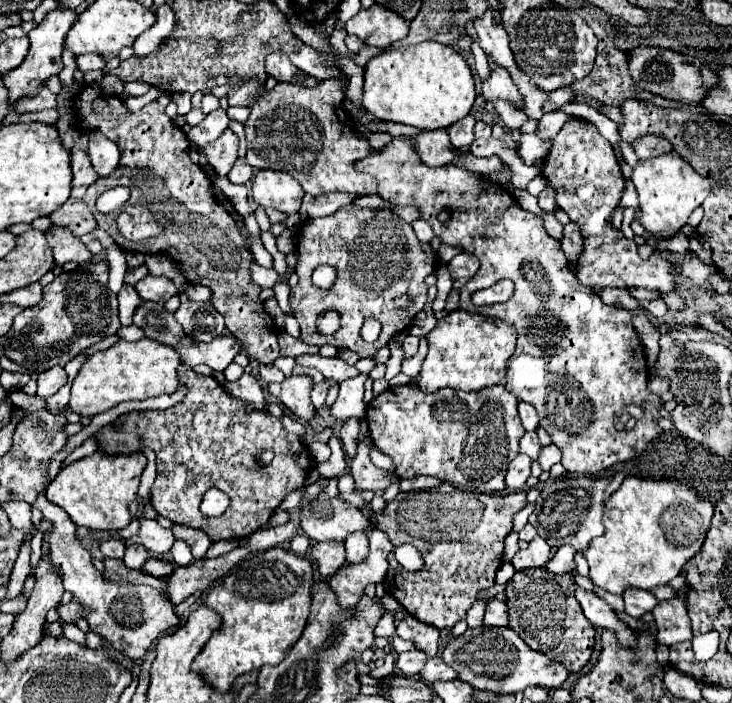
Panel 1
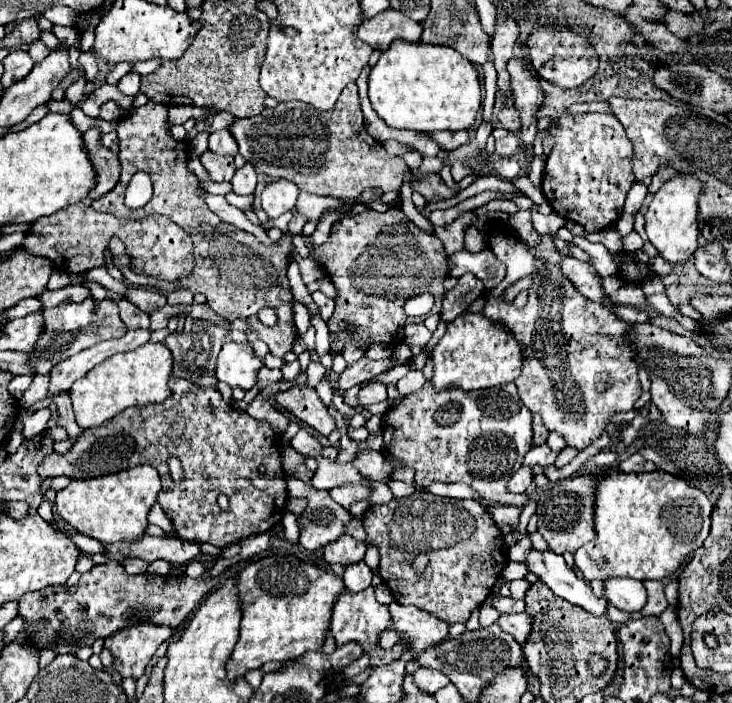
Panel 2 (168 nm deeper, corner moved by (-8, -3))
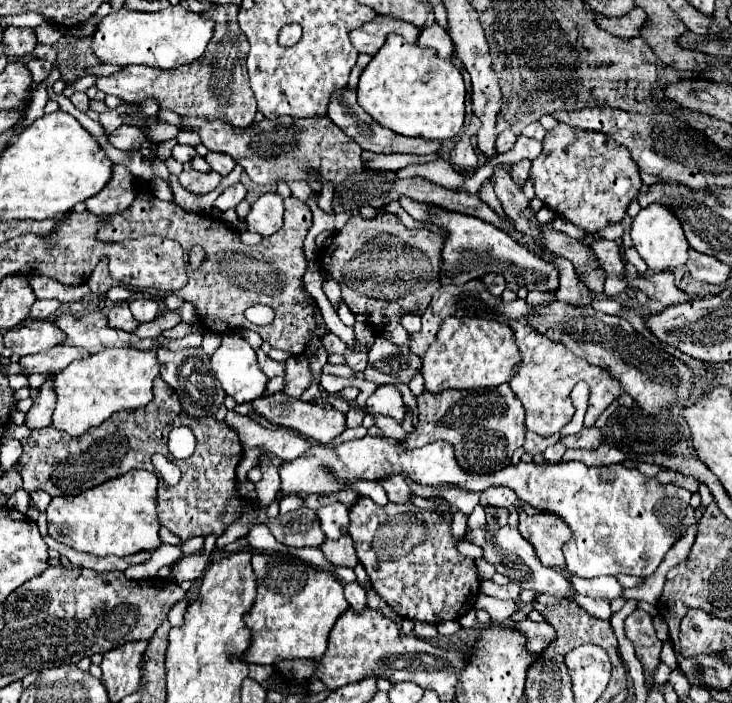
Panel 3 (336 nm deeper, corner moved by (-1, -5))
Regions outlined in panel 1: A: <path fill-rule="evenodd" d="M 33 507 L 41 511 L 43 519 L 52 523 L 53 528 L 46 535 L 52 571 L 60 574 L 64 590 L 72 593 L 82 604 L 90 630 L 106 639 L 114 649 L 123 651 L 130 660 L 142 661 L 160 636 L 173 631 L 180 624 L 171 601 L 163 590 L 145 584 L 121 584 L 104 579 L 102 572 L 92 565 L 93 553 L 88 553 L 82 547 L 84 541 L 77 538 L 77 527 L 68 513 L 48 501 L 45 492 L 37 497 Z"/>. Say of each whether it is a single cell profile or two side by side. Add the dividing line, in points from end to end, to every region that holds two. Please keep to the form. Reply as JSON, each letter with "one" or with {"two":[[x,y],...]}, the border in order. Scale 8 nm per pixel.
{"A":"one"}

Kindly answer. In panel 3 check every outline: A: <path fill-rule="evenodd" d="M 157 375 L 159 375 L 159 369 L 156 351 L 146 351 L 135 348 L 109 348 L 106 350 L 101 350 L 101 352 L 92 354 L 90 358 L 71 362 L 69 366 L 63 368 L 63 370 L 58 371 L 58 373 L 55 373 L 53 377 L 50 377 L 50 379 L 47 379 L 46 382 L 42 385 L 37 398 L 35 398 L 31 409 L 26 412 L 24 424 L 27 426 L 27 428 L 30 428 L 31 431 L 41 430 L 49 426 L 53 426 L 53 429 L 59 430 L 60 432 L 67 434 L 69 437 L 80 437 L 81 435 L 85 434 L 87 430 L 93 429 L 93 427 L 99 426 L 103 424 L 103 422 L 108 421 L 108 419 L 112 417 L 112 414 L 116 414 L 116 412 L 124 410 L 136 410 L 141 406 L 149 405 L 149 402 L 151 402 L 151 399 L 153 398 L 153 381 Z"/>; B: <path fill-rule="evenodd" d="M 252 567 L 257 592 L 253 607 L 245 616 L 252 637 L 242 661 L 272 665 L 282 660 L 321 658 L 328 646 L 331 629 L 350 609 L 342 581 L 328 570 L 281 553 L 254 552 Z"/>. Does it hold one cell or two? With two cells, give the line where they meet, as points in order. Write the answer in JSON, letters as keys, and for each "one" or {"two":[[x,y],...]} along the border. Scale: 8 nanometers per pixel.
{"A":{"two":[[53,377],[51,389],[53,391],[54,404],[50,425]]},"B":"one"}

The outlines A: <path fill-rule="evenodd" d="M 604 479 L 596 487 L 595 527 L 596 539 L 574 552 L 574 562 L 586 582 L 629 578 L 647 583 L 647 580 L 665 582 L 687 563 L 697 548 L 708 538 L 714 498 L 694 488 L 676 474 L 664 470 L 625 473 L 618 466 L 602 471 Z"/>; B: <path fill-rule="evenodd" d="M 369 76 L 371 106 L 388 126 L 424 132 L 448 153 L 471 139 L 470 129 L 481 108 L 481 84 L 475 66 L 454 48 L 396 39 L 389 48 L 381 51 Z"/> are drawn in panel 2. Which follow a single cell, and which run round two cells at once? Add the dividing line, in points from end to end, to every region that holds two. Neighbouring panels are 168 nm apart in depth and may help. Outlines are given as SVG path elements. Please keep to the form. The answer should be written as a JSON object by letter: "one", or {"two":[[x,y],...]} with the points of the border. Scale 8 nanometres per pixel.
{"A":"one","B":{"two":[[469,129],[437,130],[431,131],[428,134]]}}

